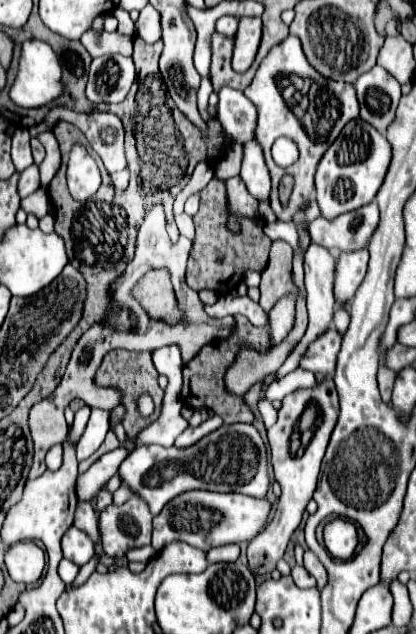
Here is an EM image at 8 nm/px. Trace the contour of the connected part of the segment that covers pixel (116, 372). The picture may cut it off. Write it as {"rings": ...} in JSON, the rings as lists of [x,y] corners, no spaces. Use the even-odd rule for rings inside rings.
{"rings":[[[110,351],[104,361],[102,361],[102,367],[98,369],[98,375],[96,375],[96,383],[102,385],[102,387],[118,387],[122,393],[124,393],[124,399],[122,403],[128,407],[126,411],[126,417],[122,421],[128,437],[136,437],[140,433],[140,429],[146,429],[148,425],[152,425],[152,421],[156,421],[156,417],[160,417],[160,409],[162,409],[162,397],[164,397],[164,391],[158,387],[158,373],[152,365],[152,359],[150,359],[150,353],[128,353],[128,351]],[[148,393],[154,401],[154,413],[150,417],[142,417],[140,411],[138,411],[138,397]]]}

